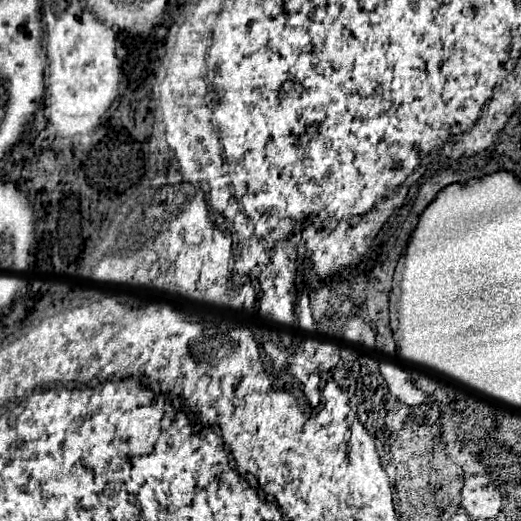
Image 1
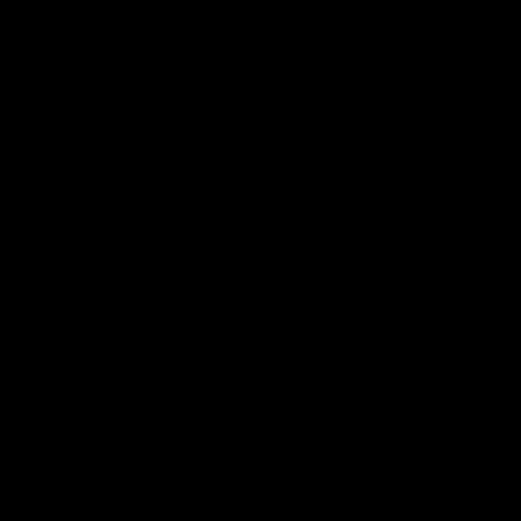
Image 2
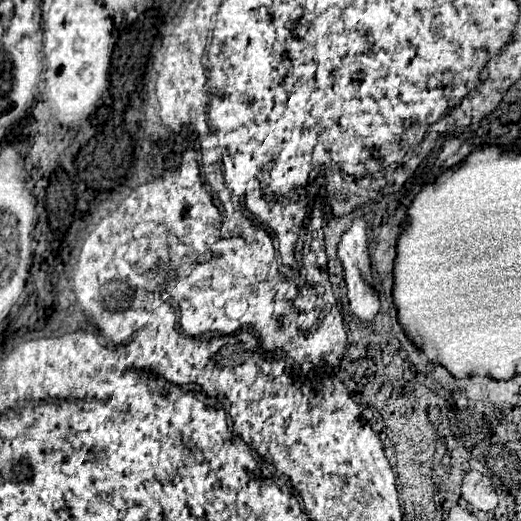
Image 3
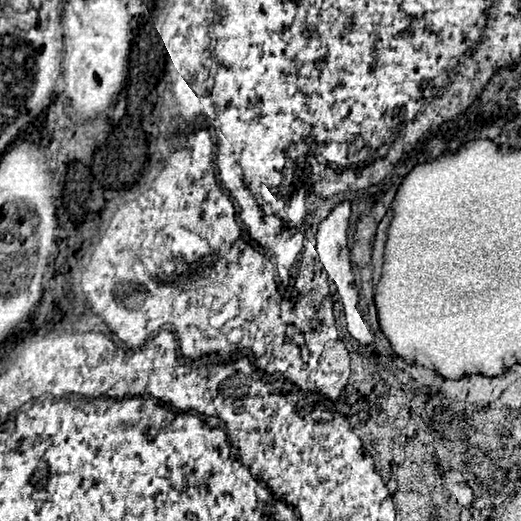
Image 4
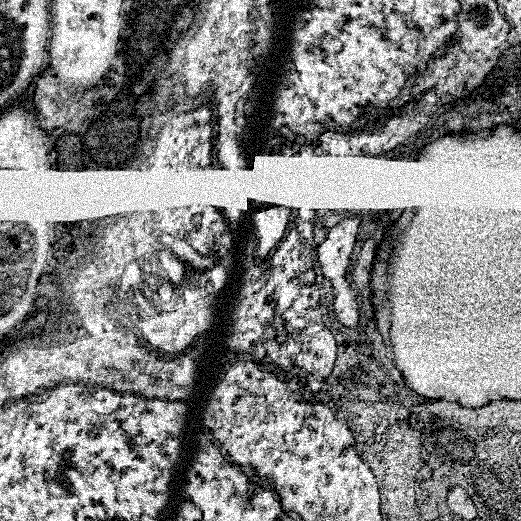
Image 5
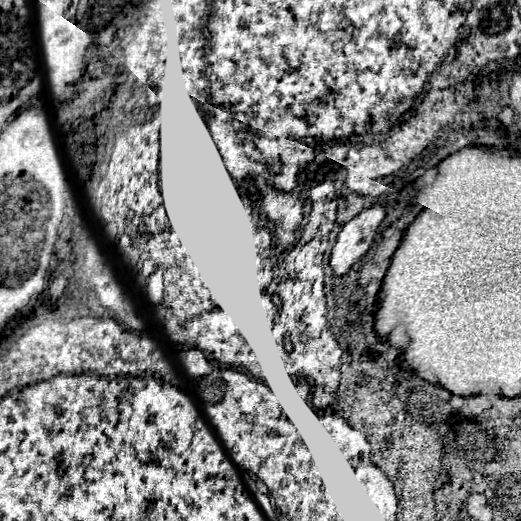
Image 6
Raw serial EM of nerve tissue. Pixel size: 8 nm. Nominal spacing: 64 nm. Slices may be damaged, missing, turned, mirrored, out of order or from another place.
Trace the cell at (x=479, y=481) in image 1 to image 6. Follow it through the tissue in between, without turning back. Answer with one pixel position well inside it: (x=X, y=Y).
(x=478, y=509)

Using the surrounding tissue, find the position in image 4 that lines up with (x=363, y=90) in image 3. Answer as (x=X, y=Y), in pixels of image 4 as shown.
(x=344, y=87)

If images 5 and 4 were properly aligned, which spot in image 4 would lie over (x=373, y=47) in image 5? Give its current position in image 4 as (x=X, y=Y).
(x=399, y=52)

